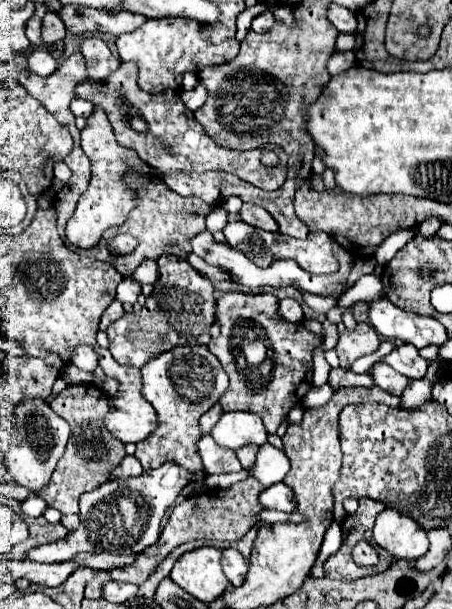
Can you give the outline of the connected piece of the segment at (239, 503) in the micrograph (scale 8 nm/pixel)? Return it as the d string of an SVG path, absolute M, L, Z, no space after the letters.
M246 478L242 482L232 484L226 490L208 490L208 492L200 492L200 494L192 494L192 498L182 500L182 504L172 508L172 514L168 518L168 524L164 526L162 534L160 534L160 542L156 542L154 546L150 546L148 550L144 550L144 554L138 554L134 564L130 566L120 566L114 570L108 570L110 580L116 582L130 582L130 584L144 584L152 572L156 570L156 566L180 544L188 542L188 540L240 540L256 522L256 514L262 510L258 504L258 496L264 488L254 480L254 478Z

